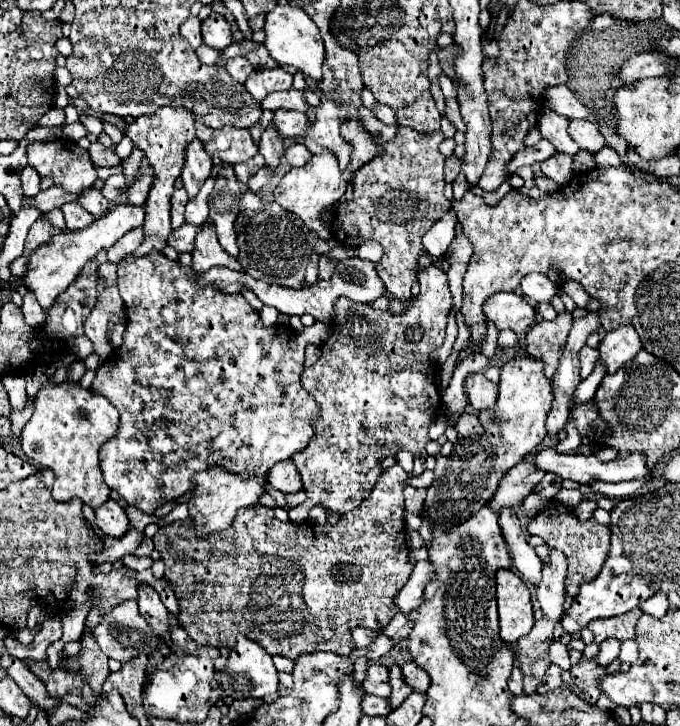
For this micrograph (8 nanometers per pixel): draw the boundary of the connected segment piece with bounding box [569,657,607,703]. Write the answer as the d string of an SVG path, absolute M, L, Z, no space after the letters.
M581 657L573 667L571 667L571 677L573 677L573 683L579 685L583 691L585 691L585 701L587 703L597 703L599 695L601 695L601 689L599 689L599 681L601 677L605 675L605 665L599 665L597 663L597 657L593 659L585 659Z

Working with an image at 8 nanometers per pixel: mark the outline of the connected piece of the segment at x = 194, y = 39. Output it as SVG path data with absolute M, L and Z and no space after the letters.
M189 15L187 21L181 25L181 35L189 41L193 49L199 49L203 39L201 39L201 21L195 15Z

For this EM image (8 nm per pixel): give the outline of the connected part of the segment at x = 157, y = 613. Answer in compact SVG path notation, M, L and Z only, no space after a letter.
M141 585L139 589L139 611L143 611L143 617L147 619L147 623L151 623L155 635L165 641L165 645L171 645L171 635L169 635L169 611L167 607L161 603L159 593L149 587L149 585Z

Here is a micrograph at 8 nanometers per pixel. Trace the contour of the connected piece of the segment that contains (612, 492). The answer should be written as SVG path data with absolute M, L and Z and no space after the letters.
M649 477L647 479L639 479L639 481L627 481L627 483L595 483L595 485L589 485L589 489L595 495L617 499L617 497L629 497L629 495L633 495L647 481L649 481Z

